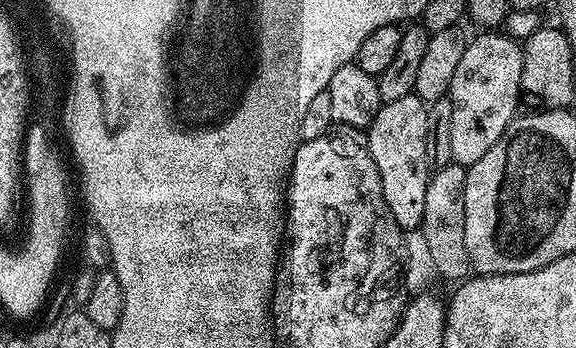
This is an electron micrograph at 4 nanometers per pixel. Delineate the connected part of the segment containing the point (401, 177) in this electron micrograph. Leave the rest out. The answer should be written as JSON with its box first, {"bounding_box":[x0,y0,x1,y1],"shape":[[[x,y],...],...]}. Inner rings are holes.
{"bounding_box":[365,93,433,231],"shape":[[[410,93],[405,99],[380,105],[373,123],[365,130],[365,144],[373,155],[373,163],[377,163],[385,203],[404,231],[418,230],[425,215],[425,187],[433,172],[427,163],[428,108],[428,102]]]}

